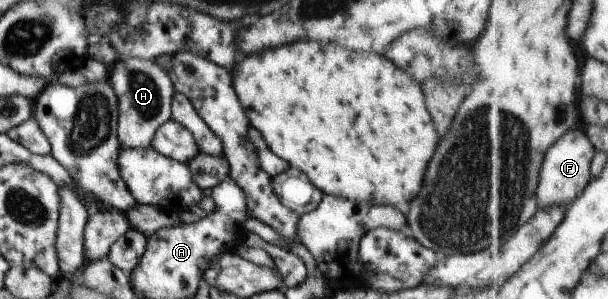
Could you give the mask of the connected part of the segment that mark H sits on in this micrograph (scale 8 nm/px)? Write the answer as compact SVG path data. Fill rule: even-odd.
M129 57L112 65L109 83L120 102L118 141L122 148L150 148L155 133L171 118L174 88L165 68L153 60Z

